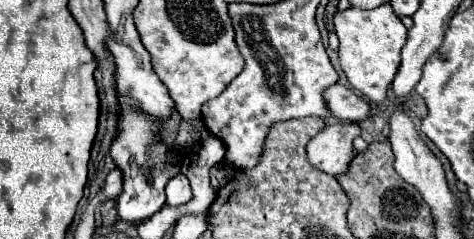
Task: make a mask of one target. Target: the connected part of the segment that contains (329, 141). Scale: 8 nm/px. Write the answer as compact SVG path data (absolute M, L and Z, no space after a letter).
M354 122L324 126L306 146L310 164L332 176L346 172L354 158L352 140L356 136L360 136L360 126Z

